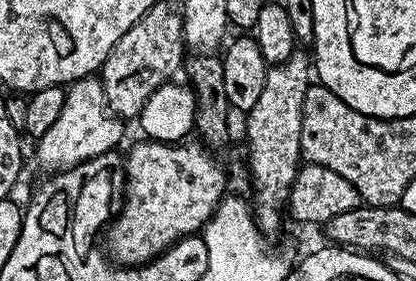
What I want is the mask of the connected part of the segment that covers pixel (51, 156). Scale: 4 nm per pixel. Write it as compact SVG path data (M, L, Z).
M100 77L78 78L66 89L59 120L55 120L55 124L51 124L51 128L36 139L37 162L45 172L56 172L116 151L125 134L125 126L122 119L111 113Z

